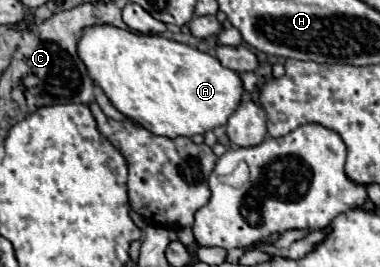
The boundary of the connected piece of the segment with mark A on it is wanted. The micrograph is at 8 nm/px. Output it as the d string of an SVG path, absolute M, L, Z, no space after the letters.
M96 25L82 33L78 41L78 55L86 63L94 83L102 87L116 109L160 137L176 139L214 131L216 127L228 123L228 117L238 109L244 97L244 83L236 71L222 67L222 63L210 53L160 35L140 35L112 25Z

